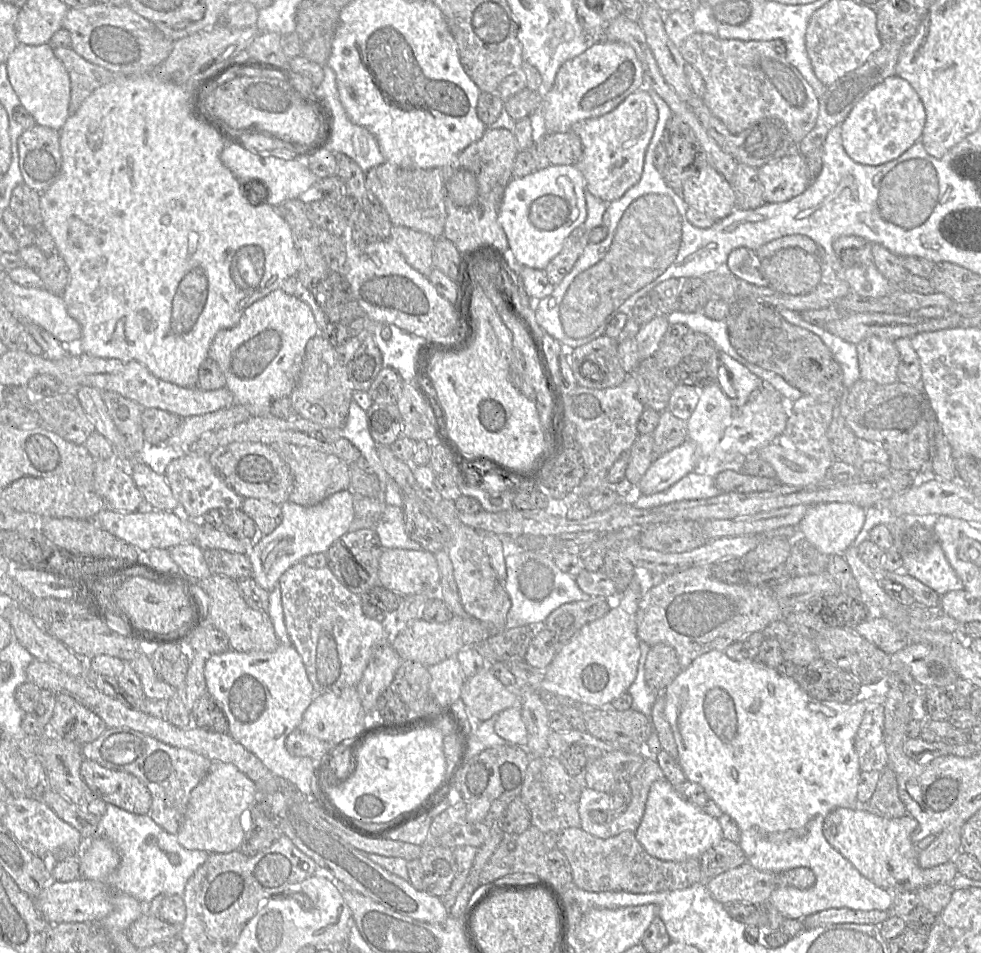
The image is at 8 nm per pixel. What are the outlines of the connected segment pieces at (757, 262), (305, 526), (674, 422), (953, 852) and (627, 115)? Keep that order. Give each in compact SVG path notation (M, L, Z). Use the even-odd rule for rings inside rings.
M740 247L731 251L727 258L726 268L731 274L750 284L768 286L761 259L751 249Z
M347 489L311 507L287 501L281 504L281 512L281 523L270 534L259 536L247 555L252 564L253 579L269 592L288 568L306 556L326 553L336 540L349 531L354 519L353 497Z
M665 409L660 413L658 425L652 436L655 457L661 456L688 439L687 421L677 418Z
M947 828L926 849L918 852L918 864L923 869L930 869L953 861L960 851L960 828Z
M646 89L630 94L611 112L597 118L589 118L575 123L570 131L576 133L582 142L583 152L580 165L577 166L585 179L585 190L606 203L622 197L628 189L641 178L644 157L648 144L653 136L658 120L658 110Z

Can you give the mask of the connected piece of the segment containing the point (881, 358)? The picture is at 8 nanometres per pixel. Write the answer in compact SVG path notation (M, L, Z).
M871 336L856 346L861 379L883 385L898 381L900 355L893 341Z

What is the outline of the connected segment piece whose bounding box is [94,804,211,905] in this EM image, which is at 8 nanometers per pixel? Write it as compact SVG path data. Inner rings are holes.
M113 804L106 805L94 837L110 841L120 855L120 863L107 878L107 883L113 891L122 891L143 905L160 894L183 896L189 878L211 855L207 851L184 848L176 834L165 831L150 815L134 814ZM149 836L154 836L153 844L147 844Z

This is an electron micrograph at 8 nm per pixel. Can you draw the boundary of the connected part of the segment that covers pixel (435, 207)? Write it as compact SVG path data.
M385 161L366 174L366 185L386 210L392 226L423 232L432 238L443 236L447 213L443 195L441 168L402 168Z

